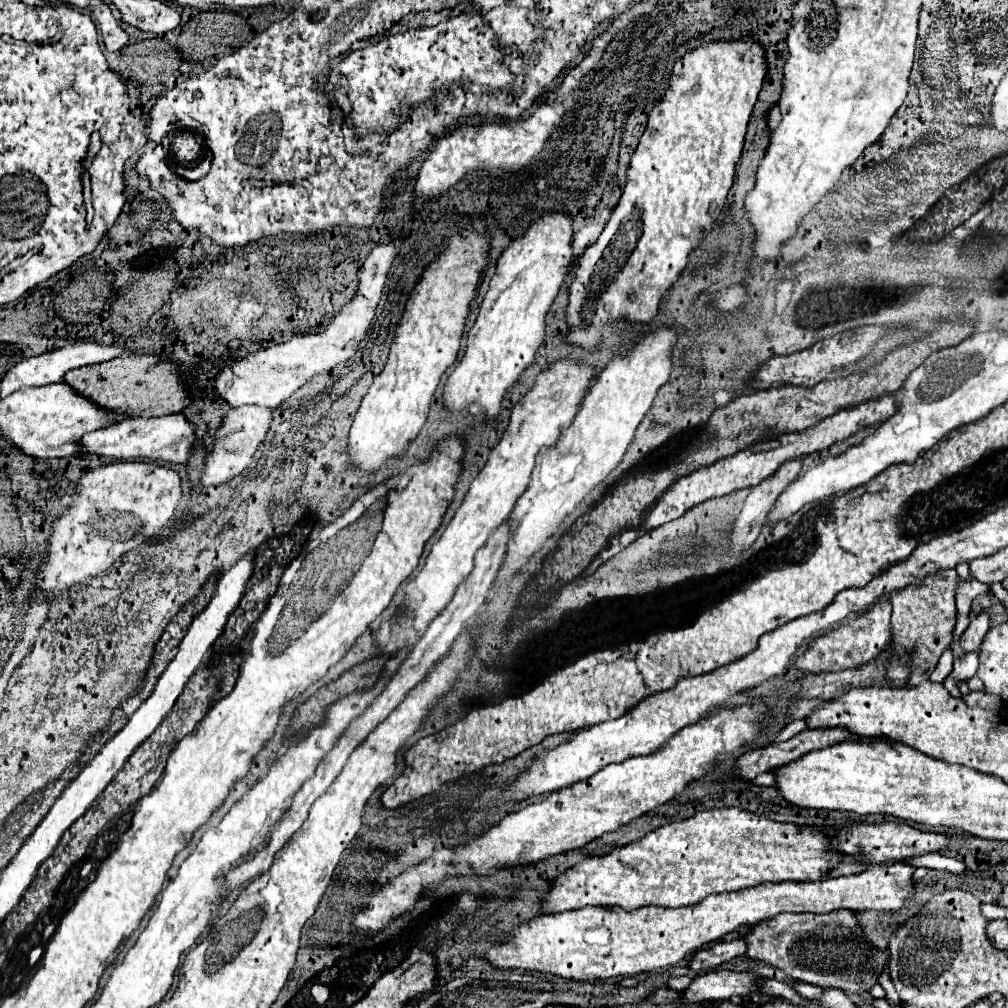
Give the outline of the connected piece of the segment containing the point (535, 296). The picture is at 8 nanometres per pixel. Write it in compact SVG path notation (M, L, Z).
M552 210L544 212L538 218L532 220L530 228L518 236L510 246L502 252L502 256L496 262L496 272L490 280L488 292L480 304L478 318L474 326L468 332L468 344L464 358L456 366L456 370L450 374L446 386L444 386L444 406L448 410L454 410L454 414L460 414L466 404L478 402L484 410L488 410L488 418L494 420L500 414L500 402L506 396L506 392L516 384L518 376L532 364L534 354L544 338L544 320L546 314L560 290L562 280L568 274L568 268L574 262L572 254L572 216L566 210Z

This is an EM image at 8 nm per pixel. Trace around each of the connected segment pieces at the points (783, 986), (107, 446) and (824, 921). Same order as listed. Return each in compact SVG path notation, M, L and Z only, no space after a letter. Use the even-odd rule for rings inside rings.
M762 979L759 983L759 988L762 994L782 996L796 1002L796 1004L804 1002L804 998L798 992L794 992L792 986L775 979Z
M168 414L156 418L124 418L110 428L100 428L96 432L84 434L80 438L80 456L104 456L118 462L130 460L150 460L150 462L170 462L184 464L190 456L192 444L196 440L196 426L184 418L184 414Z
M848 910L828 914L780 914L750 926L742 938L746 940L748 958L780 968L792 980L814 984L824 990L838 988L846 994L870 992L890 960L888 950L872 948L856 914Z

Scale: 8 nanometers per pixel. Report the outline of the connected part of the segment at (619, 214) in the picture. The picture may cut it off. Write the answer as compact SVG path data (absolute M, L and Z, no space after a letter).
M742 36L738 40L704 42L704 44L700 44L692 52L686 52L682 58L678 58L674 62L674 68L672 68L672 74L670 74L670 88L668 88L668 92L652 108L646 110L646 114L648 114L646 130L640 136L640 142L638 142L638 146L636 146L636 150L634 150L634 154L630 158L630 164L628 164L628 170L626 170L626 186L624 186L624 192L620 196L620 202L614 208L614 212L612 212L612 216L610 216L604 232L600 234L598 242L592 244L592 246L588 246L584 250L584 254L578 256L578 260L576 260L578 270L576 270L576 278L572 282L572 288L570 288L570 304L568 304L568 310L566 310L566 322L570 326L570 336L568 336L570 342L580 344L584 350L596 350L598 344L600 344L602 328L606 324L616 322L620 318L624 318L626 322L642 322L642 324L648 324L656 316L658 306L660 306L664 294L670 290L670 286L678 280L678 274L688 264L688 254L694 248L700 246L702 234L708 232L708 230L712 230L716 226L716 218L722 212L724 202L726 202L726 196L728 196L728 190L732 188L732 182L734 182L736 162L738 162L740 152L742 152L742 146L744 146L746 124L748 124L748 118L752 114L752 108L754 108L754 102L756 102L758 92L762 88L762 82L764 82L766 72L768 72L768 64L766 64L764 48L752 36Z

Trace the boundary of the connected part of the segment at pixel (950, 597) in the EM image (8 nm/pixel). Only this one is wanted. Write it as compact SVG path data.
M956 570L936 572L924 580L916 580L900 592L892 592L892 648L896 654L904 654L908 648L914 650L912 676L908 686L916 686L930 678L938 658L952 644L952 632L956 626L956 588L960 578Z

